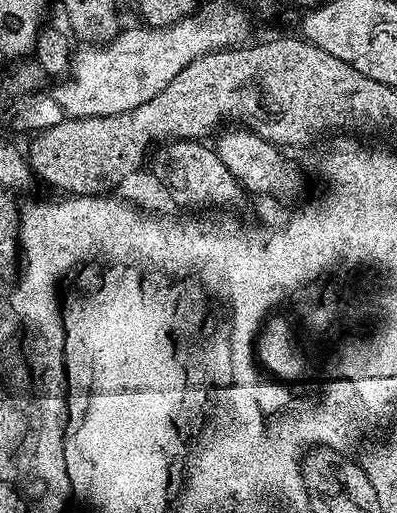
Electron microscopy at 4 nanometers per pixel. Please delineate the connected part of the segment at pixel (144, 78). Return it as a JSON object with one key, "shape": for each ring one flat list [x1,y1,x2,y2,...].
{"shape":[[150,27,131,28,120,31,119,35,110,44,96,47,94,50,83,50,73,60,73,71,69,79,59,89,53,92,56,102,63,110,64,117,78,118,81,116,108,116,109,114,121,114,125,110,131,110,139,104,140,100,146,100,151,92,162,88,168,77,173,73,173,67,169,66,171,60,171,40,167,34,160,34]]}

